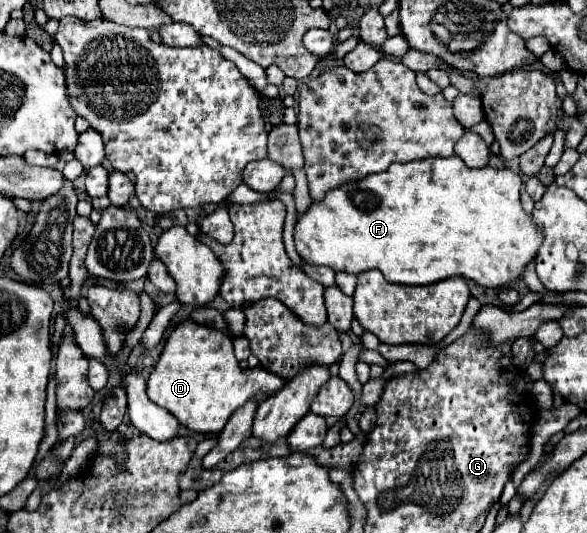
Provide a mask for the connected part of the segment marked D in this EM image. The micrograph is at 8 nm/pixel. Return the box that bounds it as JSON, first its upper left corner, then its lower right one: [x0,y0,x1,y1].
[146,320,286,434]

